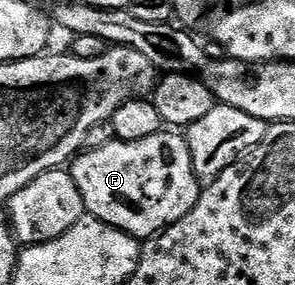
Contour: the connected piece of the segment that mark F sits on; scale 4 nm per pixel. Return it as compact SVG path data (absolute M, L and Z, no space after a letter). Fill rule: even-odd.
M162 133L143 137L143 141L114 141L102 147L90 147L82 150L72 160L71 174L75 185L79 185L79 193L85 202L85 210L90 216L120 231L126 231L138 241L151 239L160 235L175 221L187 217L191 209L199 201L203 184L197 177L191 159L191 149L187 145L184 134Z

